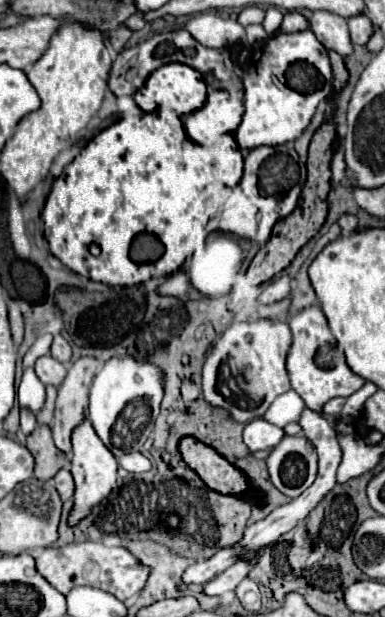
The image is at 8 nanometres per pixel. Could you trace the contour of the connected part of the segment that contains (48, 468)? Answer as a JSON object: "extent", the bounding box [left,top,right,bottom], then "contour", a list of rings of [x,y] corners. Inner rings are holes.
{"extent":[27,426,67,480],"contour":[[[37,426],[29,436],[27,444],[29,452],[35,458],[35,476],[39,480],[53,478],[63,466],[67,466],[67,456],[53,444],[51,428],[49,426]]]}

